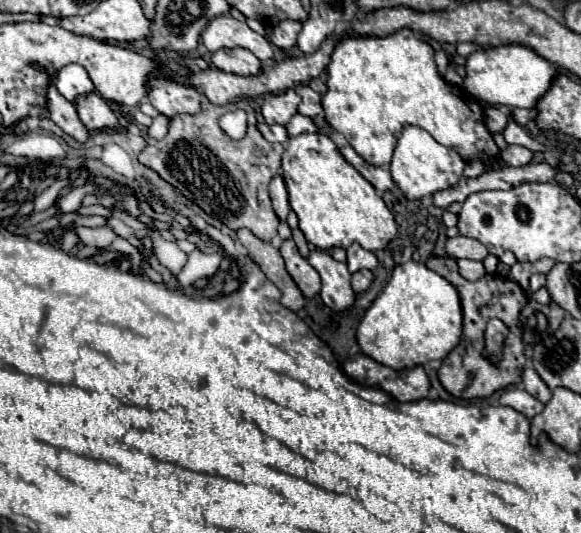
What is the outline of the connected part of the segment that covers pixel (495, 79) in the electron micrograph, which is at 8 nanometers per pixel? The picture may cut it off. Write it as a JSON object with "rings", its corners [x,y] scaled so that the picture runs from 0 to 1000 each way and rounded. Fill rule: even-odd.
{"rings":[[[859,86],[814,98],[800,116],[804,143],[797,165],[831,199],[880,199],[880,203],[917,203],[924,184],[945,169],[945,154],[959,143],[959,124],[924,105],[907,86]]]}

